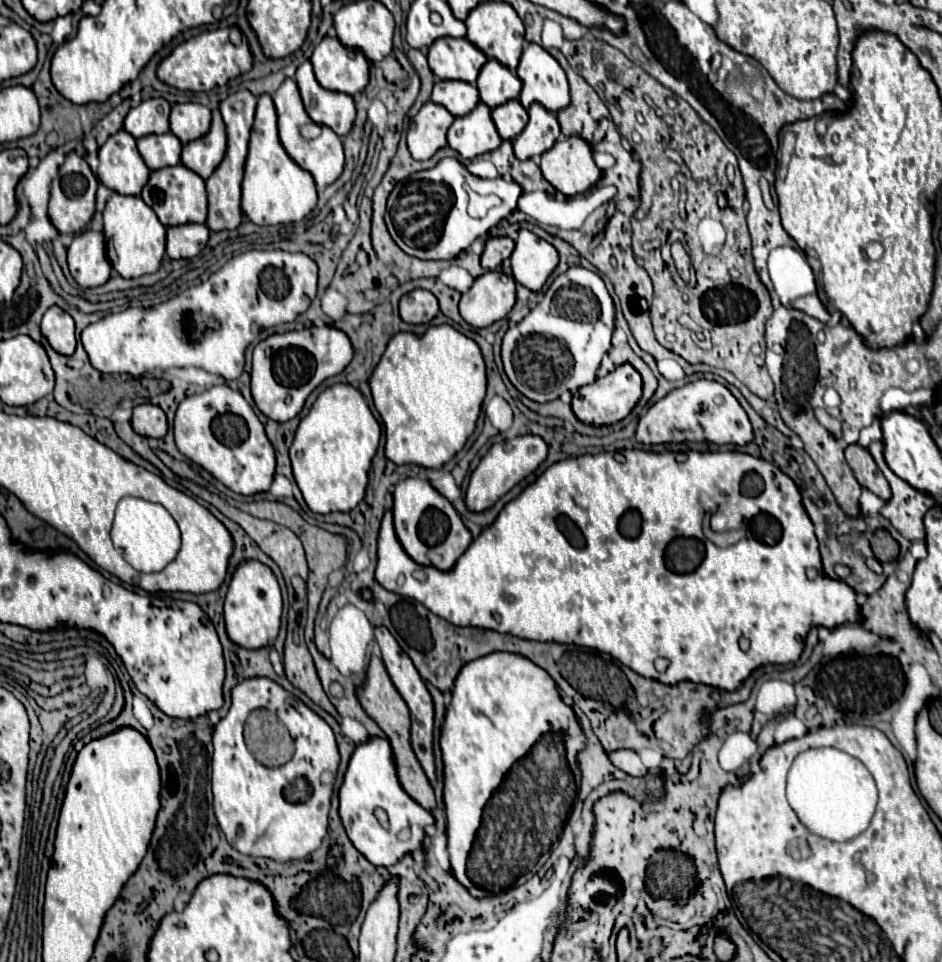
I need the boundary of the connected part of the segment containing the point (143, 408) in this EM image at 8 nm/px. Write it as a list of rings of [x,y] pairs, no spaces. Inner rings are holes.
[[[150,403],[138,405],[134,407],[134,413],[132,413],[132,429],[138,435],[160,439],[168,431],[166,415],[158,405],[150,405]]]

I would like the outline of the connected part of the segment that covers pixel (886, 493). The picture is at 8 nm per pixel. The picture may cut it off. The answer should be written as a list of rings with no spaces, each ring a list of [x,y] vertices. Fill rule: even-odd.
[[[850,445],[846,449],[846,461],[848,461],[850,469],[854,471],[856,481],[862,487],[870,489],[882,501],[890,499],[890,485],[888,485],[888,481],[884,479],[882,471],[878,469],[878,465],[874,463],[874,459],[870,457],[870,453],[864,447]]]

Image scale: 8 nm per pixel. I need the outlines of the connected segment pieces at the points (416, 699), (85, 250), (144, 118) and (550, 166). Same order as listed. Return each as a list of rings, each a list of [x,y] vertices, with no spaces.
[[[374,627],[374,635],[376,635],[376,641],[378,641],[380,651],[382,651],[382,661],[384,661],[384,665],[388,665],[388,675],[390,675],[392,683],[396,685],[398,693],[402,695],[402,699],[406,701],[406,705],[410,709],[410,719],[412,719],[410,741],[412,741],[414,755],[420,761],[426,777],[430,781],[434,781],[436,775],[434,775],[434,757],[432,757],[432,729],[434,729],[434,705],[432,705],[432,697],[430,697],[430,693],[428,693],[422,677],[414,669],[414,663],[410,661],[410,657],[406,653],[402,653],[402,649],[400,649],[398,641],[392,637],[392,633],[386,627]]]
[[[86,229],[68,245],[68,267],[74,281],[82,287],[100,287],[112,275],[112,265],[106,257],[104,233]]]
[[[148,99],[130,109],[124,119],[124,131],[140,139],[152,133],[168,133],[170,105],[166,99]]]
[[[566,137],[556,141],[548,151],[542,153],[542,161],[540,161],[540,169],[544,179],[556,187],[560,193],[564,193],[566,197],[574,197],[580,193],[586,193],[590,187],[594,187],[598,183],[598,179],[602,177],[602,171],[598,169],[598,165],[594,163],[592,157],[592,147],[588,141],[584,141],[582,137]]]

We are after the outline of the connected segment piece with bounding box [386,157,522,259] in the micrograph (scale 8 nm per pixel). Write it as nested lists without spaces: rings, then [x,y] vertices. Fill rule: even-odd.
[[[444,157],[436,167],[418,171],[404,181],[400,181],[388,197],[388,213],[386,225],[396,241],[396,245],[418,259],[454,259],[460,251],[464,251],[474,239],[486,235],[500,219],[514,211],[516,201],[520,197],[518,183],[498,179],[488,179],[488,189],[494,189],[494,195],[502,199],[502,207],[488,211],[486,217],[474,219],[466,213],[468,195],[464,193],[468,169],[454,157]]]

